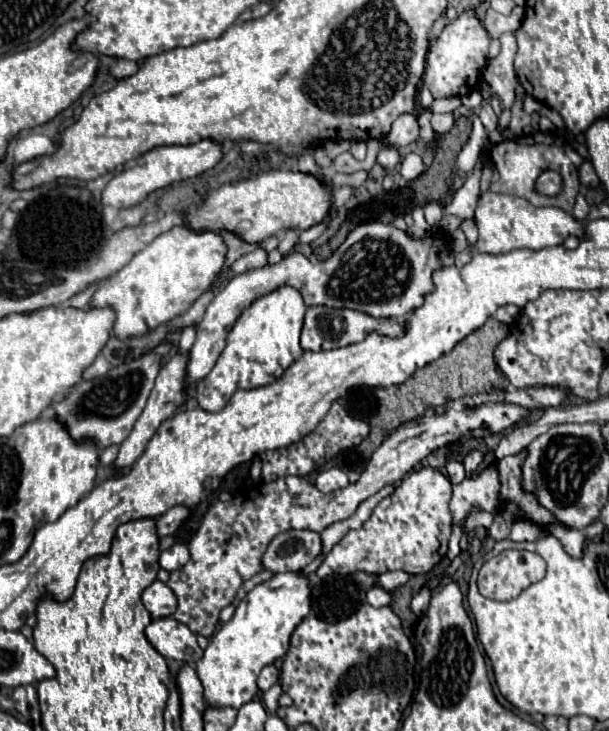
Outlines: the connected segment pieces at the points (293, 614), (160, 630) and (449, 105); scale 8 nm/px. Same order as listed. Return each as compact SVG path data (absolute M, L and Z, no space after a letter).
M294 572L276 574L272 580L258 584L238 604L232 620L224 622L212 636L204 656L196 662L196 672L204 688L204 700L212 708L240 708L258 694L256 678L260 670L282 658L290 646L290 636L302 618L310 612L308 580Z
M174 618L152 620L146 628L146 638L164 658L178 662L196 662L202 656L196 634Z
M460 97L434 100L432 103L432 113L450 113L458 109L462 102Z

